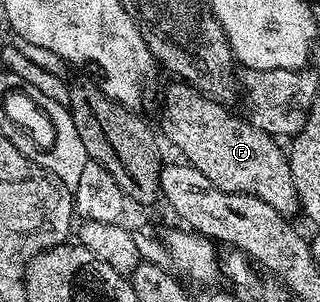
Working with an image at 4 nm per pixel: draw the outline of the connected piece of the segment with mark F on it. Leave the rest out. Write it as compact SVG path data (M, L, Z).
M172 82L164 92L160 124L169 142L184 155L181 157L202 170L215 188L257 196L284 216L295 217L300 212L300 199L294 190L285 149L276 145L277 137L254 127L247 119L231 116L224 108L227 107L221 101L203 96L189 84Z

